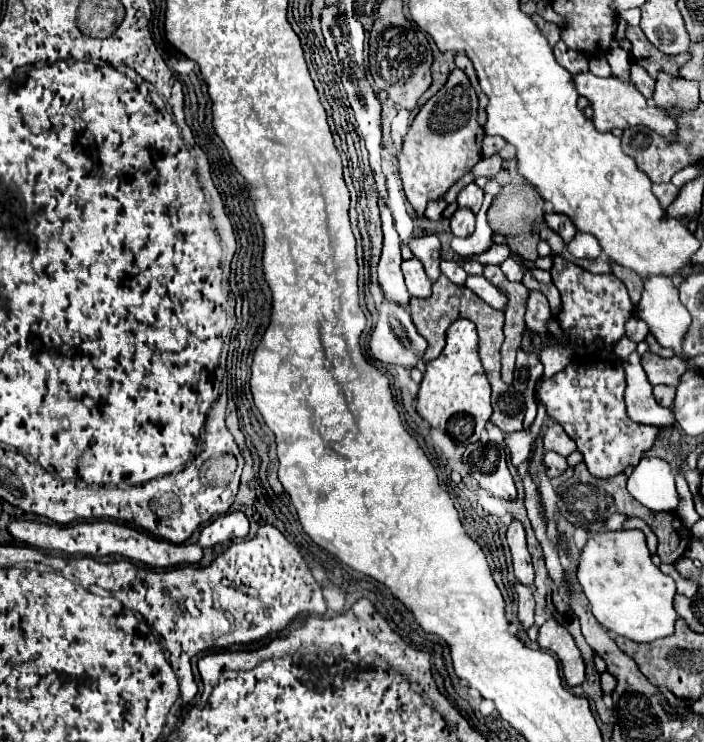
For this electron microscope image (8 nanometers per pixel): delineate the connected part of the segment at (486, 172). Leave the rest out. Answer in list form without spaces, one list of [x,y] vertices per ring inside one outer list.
[[[494,154],[492,158],[482,158],[474,168],[472,168],[472,176],[474,178],[478,178],[478,176],[488,176],[488,178],[492,178],[498,170],[500,170],[500,156],[498,154]]]

